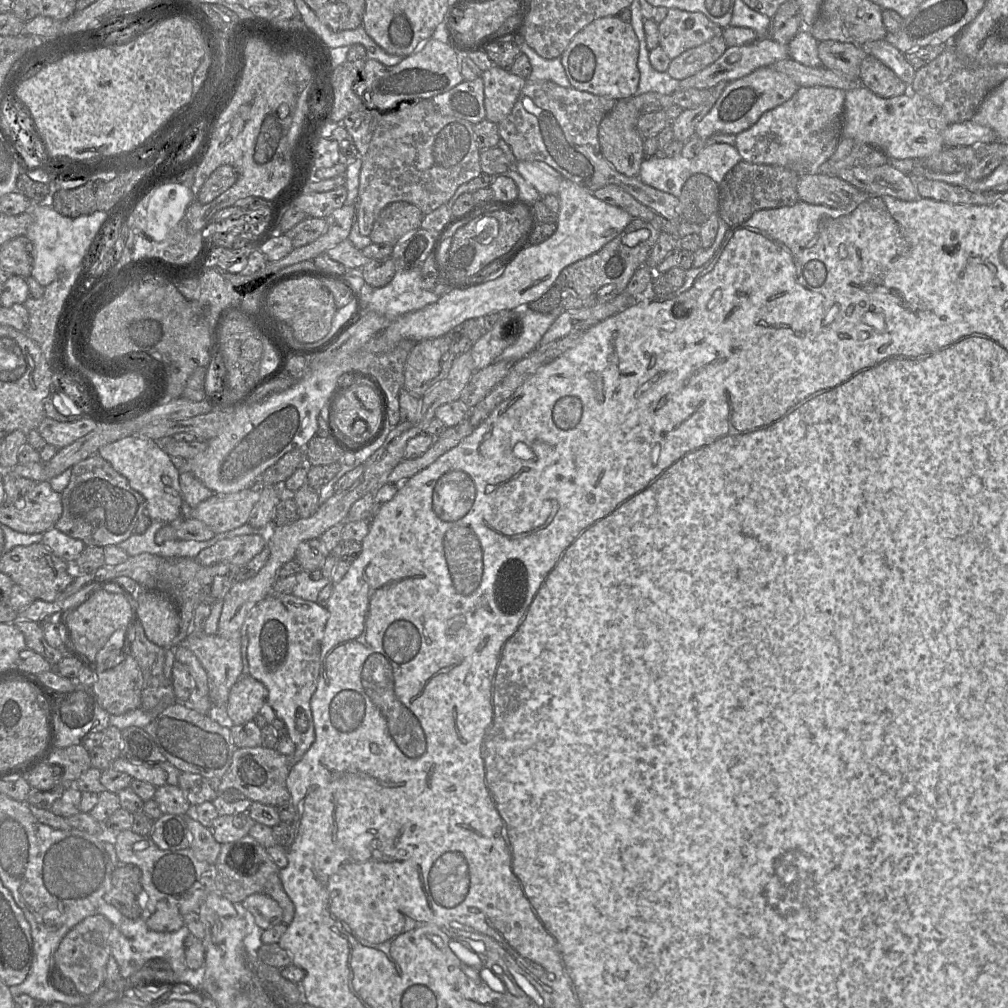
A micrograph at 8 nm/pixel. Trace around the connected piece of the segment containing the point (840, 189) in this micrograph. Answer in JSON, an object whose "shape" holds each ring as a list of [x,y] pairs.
{"shape":[[[822,173],[799,176],[799,198],[809,204],[853,211],[869,196],[837,176]]]}

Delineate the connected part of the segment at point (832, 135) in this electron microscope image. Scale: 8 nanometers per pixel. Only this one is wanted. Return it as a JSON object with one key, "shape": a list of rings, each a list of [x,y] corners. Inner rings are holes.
{"shape":[[[813,86],[799,87],[791,99],[765,112],[750,128],[736,135],[735,147],[743,161],[787,168],[792,162],[821,166],[842,138],[845,91]]]}

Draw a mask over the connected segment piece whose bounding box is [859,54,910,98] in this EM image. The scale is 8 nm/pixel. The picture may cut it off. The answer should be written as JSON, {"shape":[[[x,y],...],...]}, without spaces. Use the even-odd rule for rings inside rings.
{"shape":[[[868,54],[860,66],[860,83],[882,98],[892,98],[908,93],[910,87],[890,68]]]}

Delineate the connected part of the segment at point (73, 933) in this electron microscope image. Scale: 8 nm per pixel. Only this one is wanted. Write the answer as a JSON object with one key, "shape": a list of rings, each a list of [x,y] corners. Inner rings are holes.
{"shape":[[[103,915],[86,917],[74,926],[61,940],[54,954],[54,967],[68,977],[84,996],[93,994],[104,982],[107,961],[111,955],[109,934],[111,923]]]}

